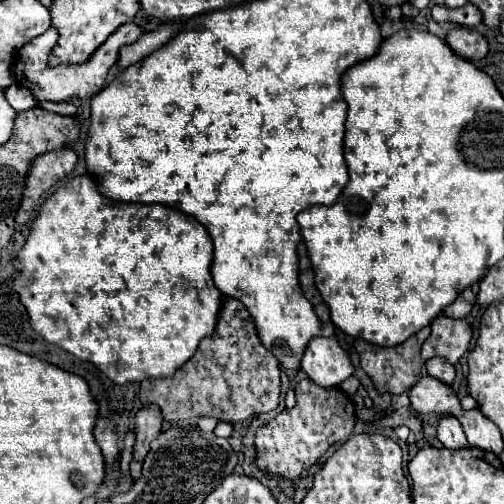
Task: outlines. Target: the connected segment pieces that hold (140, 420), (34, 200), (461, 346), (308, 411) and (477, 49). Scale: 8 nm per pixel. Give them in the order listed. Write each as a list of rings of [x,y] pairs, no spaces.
[[[142,408],[136,416],[136,446],[134,458],[130,464],[130,478],[136,482],[142,476],[142,462],[148,454],[148,446],[154,438],[158,438],[162,430],[162,414],[158,408]]]
[[[72,148],[50,152],[44,154],[44,158],[34,160],[34,166],[30,166],[30,174],[26,176],[26,186],[22,190],[22,202],[16,214],[18,224],[26,224],[32,220],[42,194],[56,188],[56,184],[74,170],[76,160],[78,156]]]
[[[438,316],[432,320],[432,334],[422,346],[422,360],[442,356],[456,364],[470,348],[472,324],[468,320],[456,320]]]
[[[302,380],[296,386],[296,406],[282,410],[272,422],[264,424],[256,432],[256,452],[258,466],[262,470],[280,474],[282,478],[296,480],[304,470],[318,462],[318,458],[338,442],[352,436],[356,424],[356,406],[342,390],[324,390],[312,380]]]
[[[454,28],[448,32],[446,36],[446,44],[460,56],[466,58],[470,62],[480,60],[488,54],[488,44],[484,40],[484,36],[480,36],[474,30],[468,28]]]

